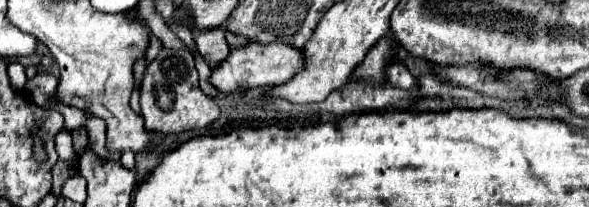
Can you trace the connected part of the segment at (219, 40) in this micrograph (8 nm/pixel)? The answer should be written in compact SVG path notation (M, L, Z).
M214 27L214 29L192 29L192 37L196 43L198 53L204 57L204 61L214 69L218 67L224 57L228 57L228 41L226 41L226 27Z

